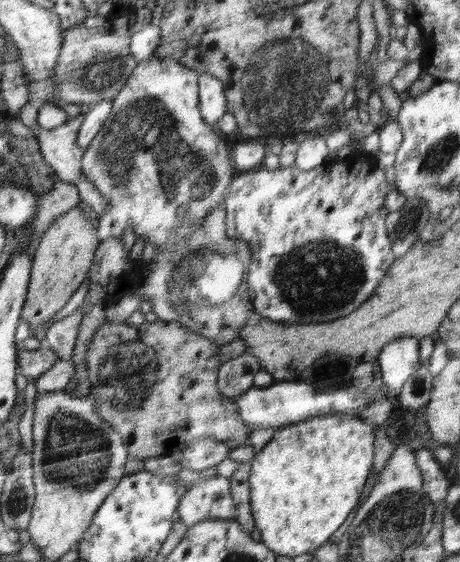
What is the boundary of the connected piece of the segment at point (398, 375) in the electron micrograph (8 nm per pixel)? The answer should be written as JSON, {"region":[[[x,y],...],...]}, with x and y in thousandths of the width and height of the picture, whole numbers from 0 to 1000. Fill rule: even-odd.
{"region":[[[880,598],[846,610],[822,633],[833,692],[846,703],[867,703],[885,674],[909,660],[913,601]]]}

